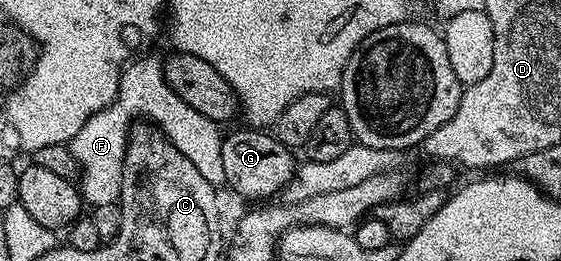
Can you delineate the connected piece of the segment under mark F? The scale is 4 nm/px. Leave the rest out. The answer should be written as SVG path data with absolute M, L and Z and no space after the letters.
M143 54L143 59L135 58L122 72L122 79L118 82L118 97L112 100L104 109L100 109L80 128L80 133L72 137L68 144L74 162L80 168L80 190L82 198L91 208L109 203L117 204L122 194L122 170L124 169L124 153L126 152L126 136L130 134L132 124L136 117L154 117L150 115L170 115L170 131L168 138L172 146L180 149L196 169L200 169L201 175L211 183L215 189L221 188L226 182L224 177L224 157L222 156L222 141L224 138L219 124L213 123L204 113L196 113L188 101L180 101L176 93L168 85L168 81L162 72L163 60L154 55Z

